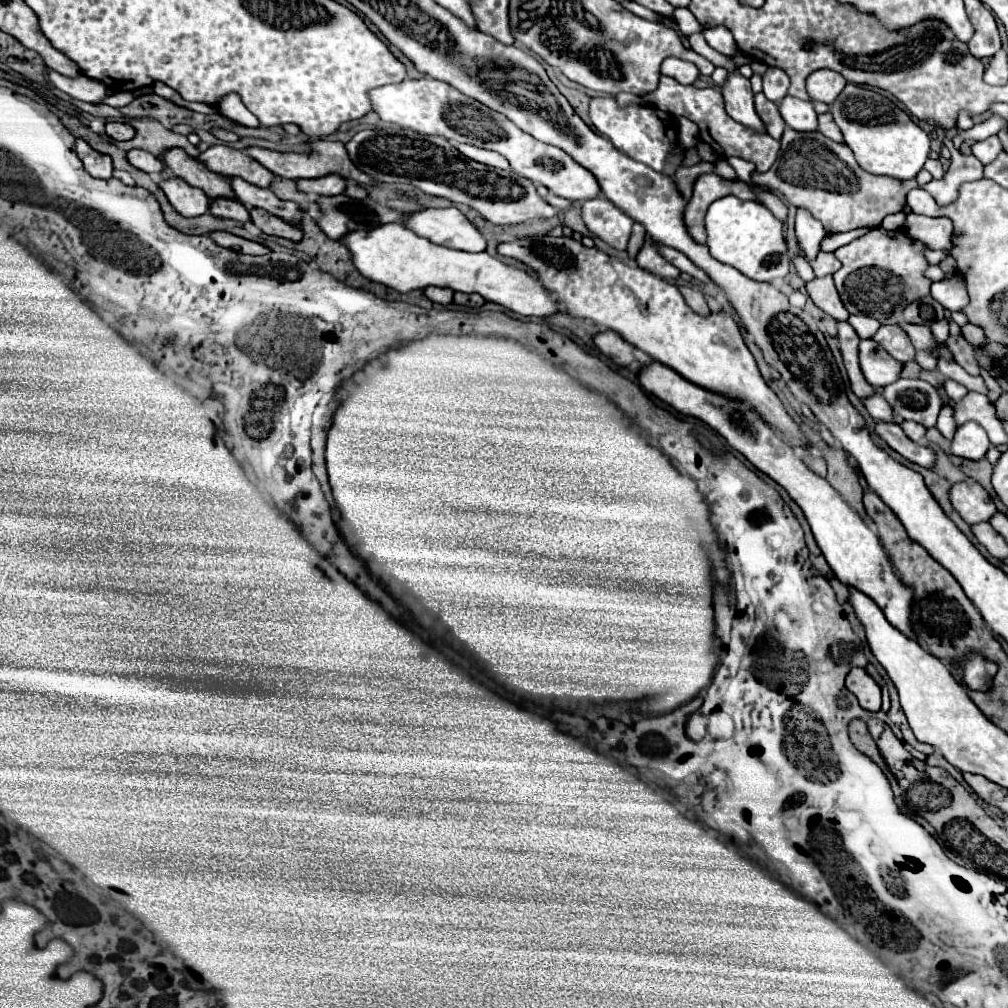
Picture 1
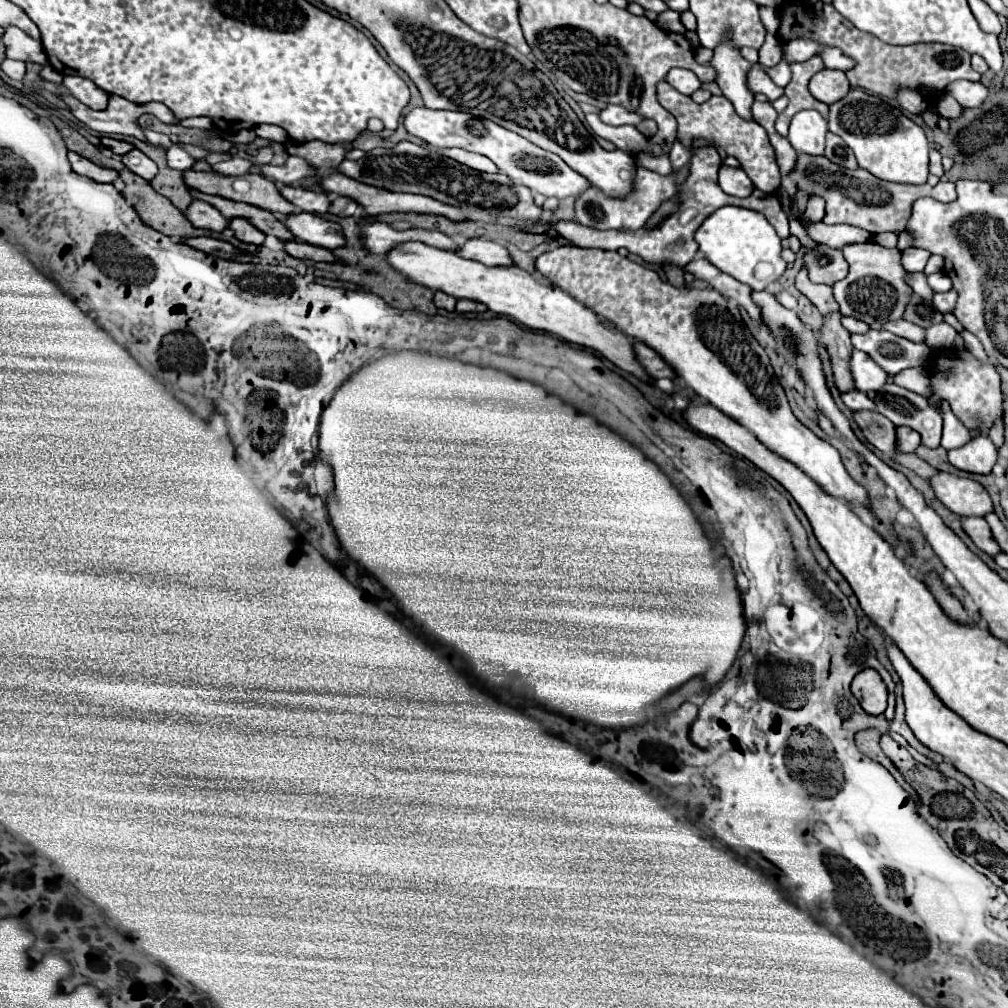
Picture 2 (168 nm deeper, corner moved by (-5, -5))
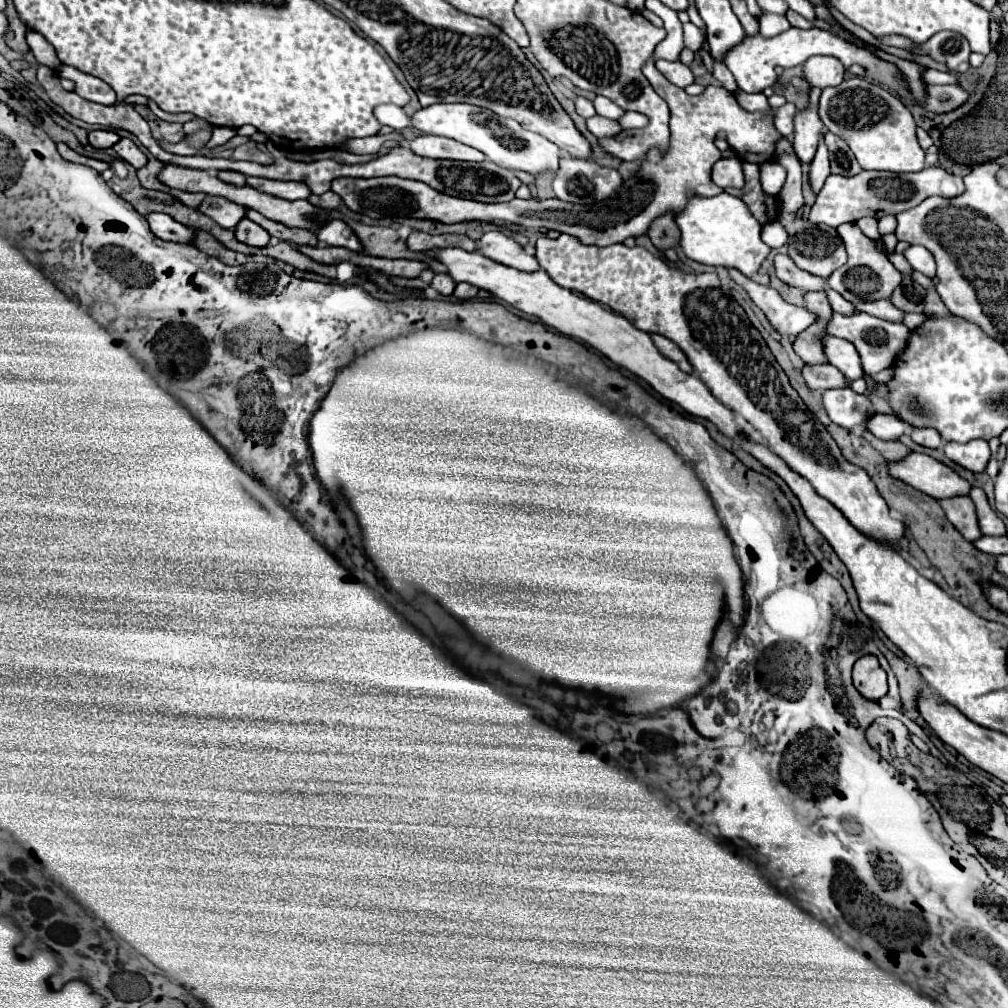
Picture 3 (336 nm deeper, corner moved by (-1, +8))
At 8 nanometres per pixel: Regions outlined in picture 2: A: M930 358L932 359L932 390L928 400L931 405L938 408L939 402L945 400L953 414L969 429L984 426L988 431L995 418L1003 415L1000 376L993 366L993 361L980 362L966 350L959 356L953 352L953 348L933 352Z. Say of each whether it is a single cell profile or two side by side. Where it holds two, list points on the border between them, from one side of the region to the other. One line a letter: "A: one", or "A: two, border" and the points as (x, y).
A: one

